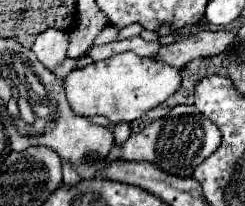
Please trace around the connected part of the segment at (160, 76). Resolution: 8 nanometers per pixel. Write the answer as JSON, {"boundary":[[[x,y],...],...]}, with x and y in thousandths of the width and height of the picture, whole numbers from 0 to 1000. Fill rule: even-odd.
{"boundary":[[[506,252],[416,301],[384,301],[335,340],[294,340],[269,369],[269,476],[294,534],[327,563],[433,563],[449,602],[571,583],[596,544],[678,495],[743,408],[743,350],[637,282],[571,282],[547,252]]]}

